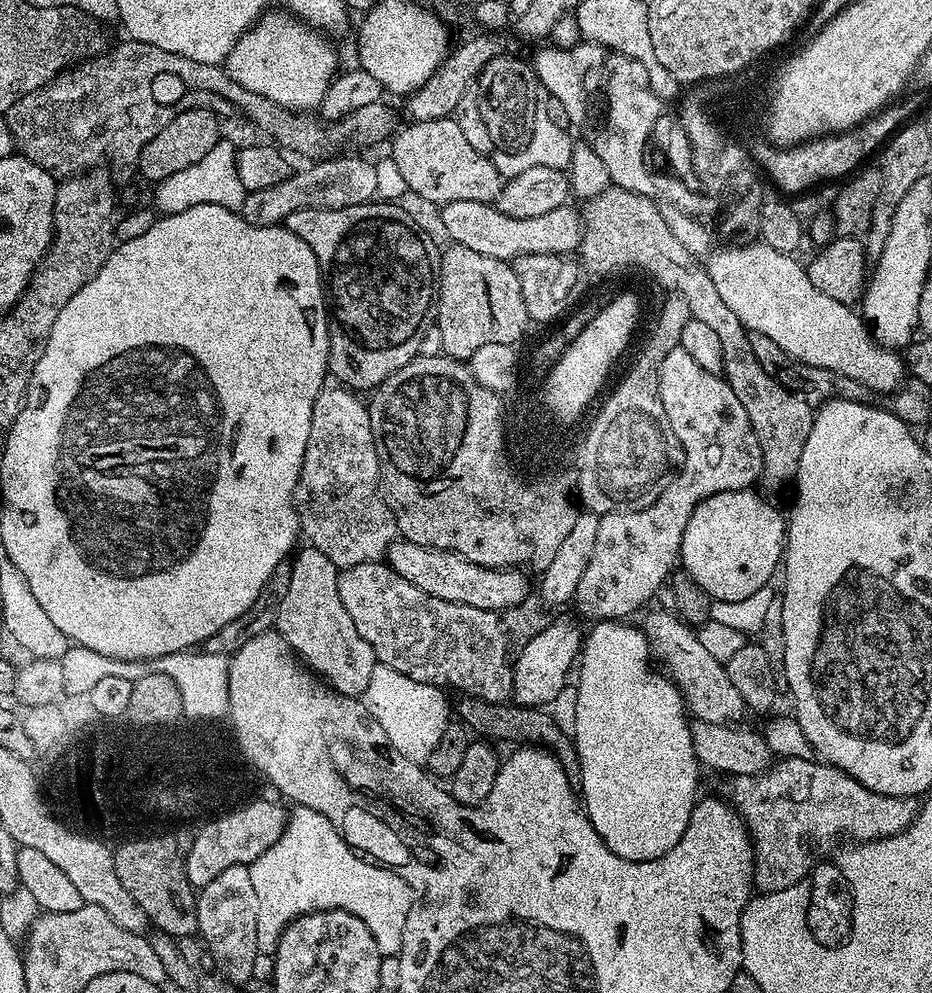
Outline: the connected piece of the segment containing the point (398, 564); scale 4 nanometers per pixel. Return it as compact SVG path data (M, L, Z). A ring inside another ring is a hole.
M403 538L393 540L388 548L386 563L402 578L406 578L406 582L418 586L418 590L434 598L458 602L462 606L478 606L478 610L487 612L503 613L505 608L521 604L530 594L528 580L523 576L523 571L515 568L478 566L453 552L446 552L442 548L418 546Z

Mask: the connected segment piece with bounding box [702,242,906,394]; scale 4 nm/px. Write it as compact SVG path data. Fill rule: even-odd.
M757 242L744 244L741 248L720 248L708 257L703 257L702 263L710 274L710 282L714 282L717 287L722 302L726 302L726 306L738 314L745 328L766 334L766 338L778 342L788 357L806 366L818 366L846 378L854 378L856 382L862 382L862 386L866 386L872 394L895 392L906 379L906 365L901 353L879 344L866 327L859 311L842 302L834 302L834 298L829 298L827 294L822 294L822 290L815 288L814 282L810 282L808 277L807 267L803 263L799 264L796 259L795 255L779 252L768 244Z

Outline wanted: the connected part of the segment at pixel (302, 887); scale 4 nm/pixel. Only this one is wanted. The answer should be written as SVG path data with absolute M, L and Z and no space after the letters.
M293 807L287 813L281 837L249 864L248 869L258 897L261 938L278 938L292 920L310 912L327 912L331 904L366 922L366 930L374 934L381 957L399 957L402 930L406 930L406 914L410 914L412 905L410 886L400 877L399 871L369 862L357 854L318 810Z

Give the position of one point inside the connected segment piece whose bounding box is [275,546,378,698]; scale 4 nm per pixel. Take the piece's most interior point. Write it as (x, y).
(312, 619)

